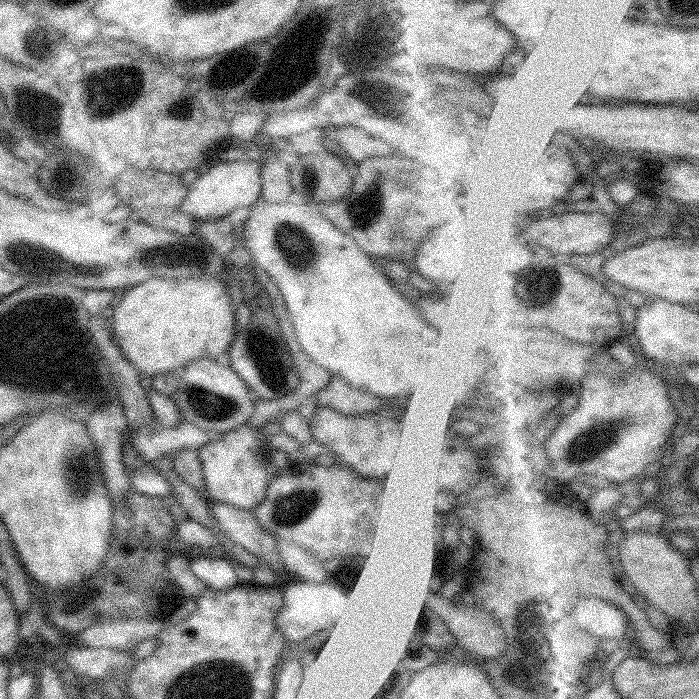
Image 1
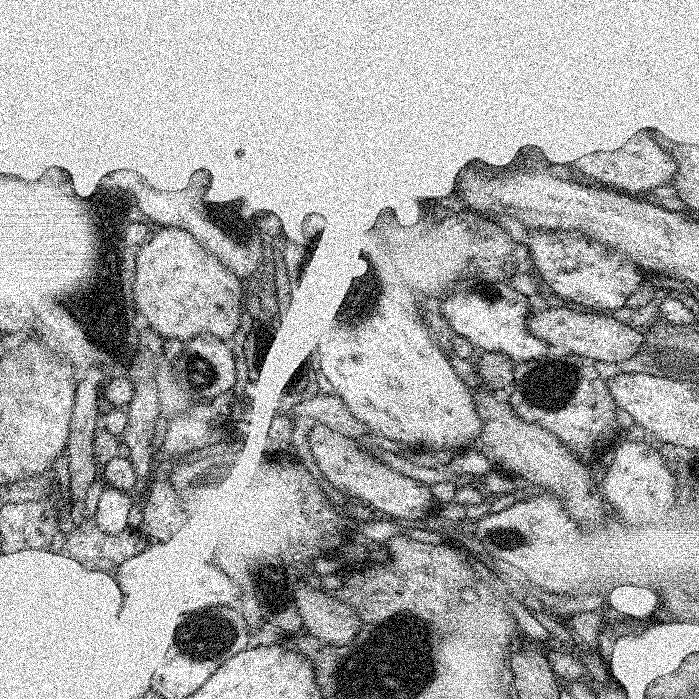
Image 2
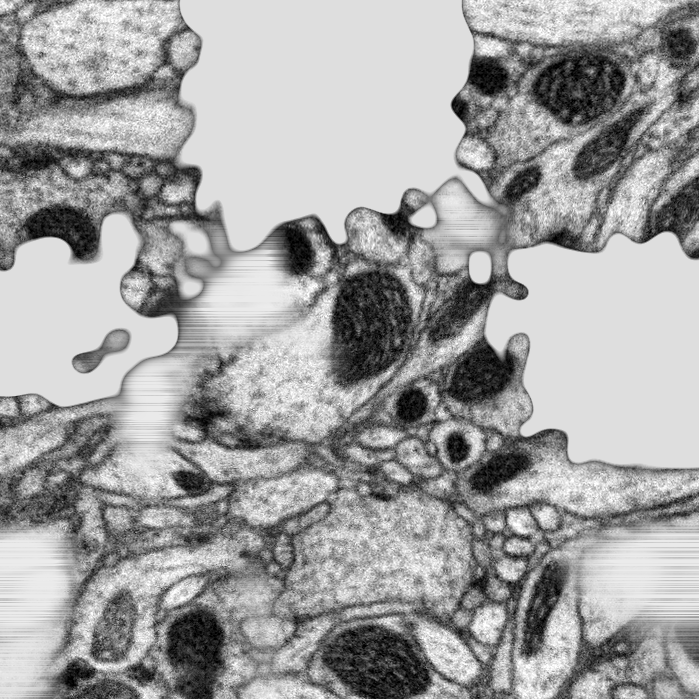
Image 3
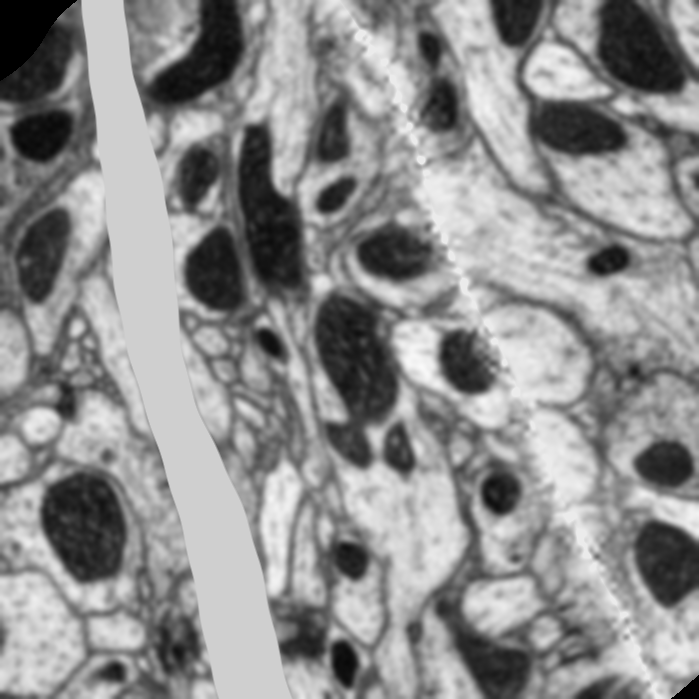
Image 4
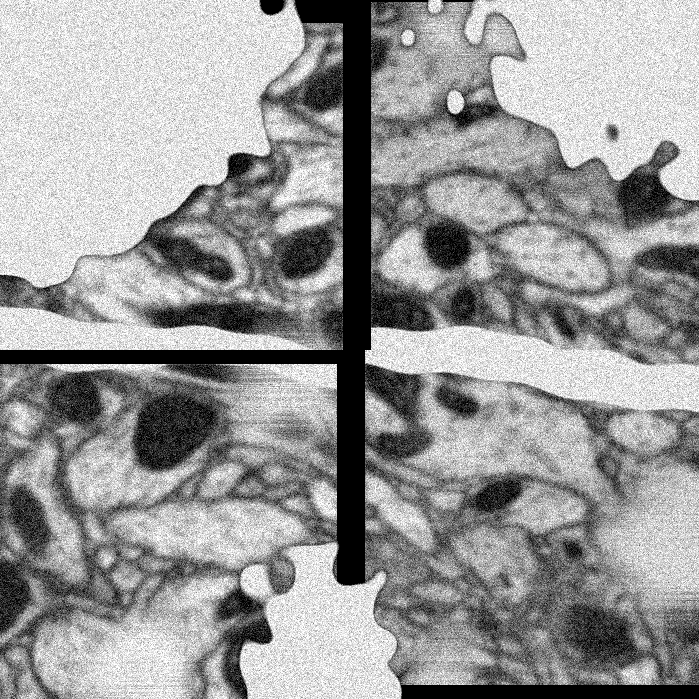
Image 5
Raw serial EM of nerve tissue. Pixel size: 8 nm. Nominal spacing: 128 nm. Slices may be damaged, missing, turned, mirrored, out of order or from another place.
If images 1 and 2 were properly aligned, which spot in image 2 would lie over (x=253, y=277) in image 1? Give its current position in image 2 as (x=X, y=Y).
(x=274, y=266)

